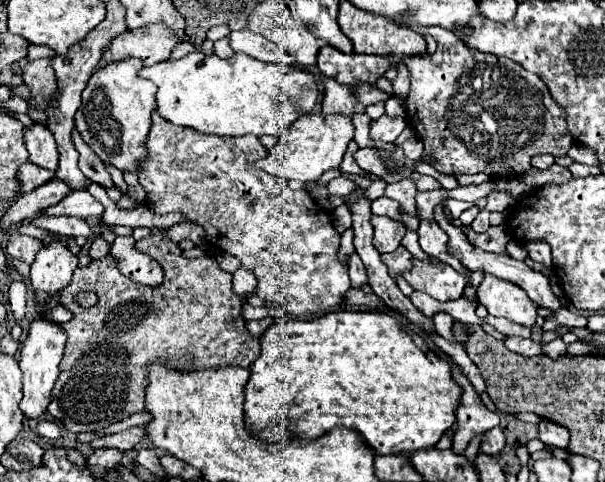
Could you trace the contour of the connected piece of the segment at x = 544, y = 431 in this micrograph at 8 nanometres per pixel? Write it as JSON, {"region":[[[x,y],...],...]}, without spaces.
{"region":[[[541,418],[539,424],[539,440],[547,446],[557,446],[557,448],[565,448],[567,446],[567,438],[569,438],[569,432],[567,428],[547,420],[547,418]]]}

